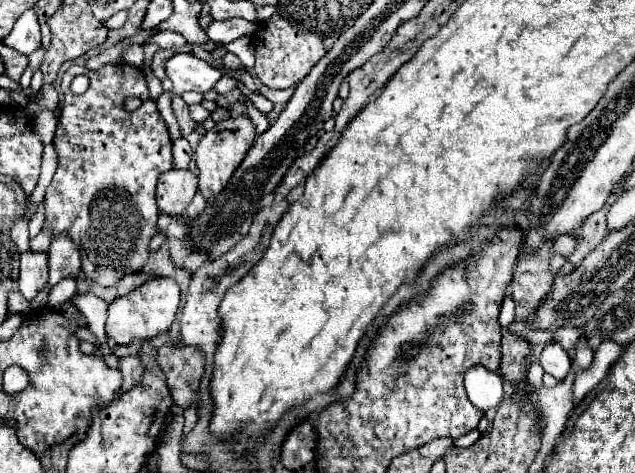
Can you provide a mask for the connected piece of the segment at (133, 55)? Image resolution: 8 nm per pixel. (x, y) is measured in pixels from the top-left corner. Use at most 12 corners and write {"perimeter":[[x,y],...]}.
{"perimeter":[[138,45],[124,53],[128,65],[142,67],[144,51]]}

